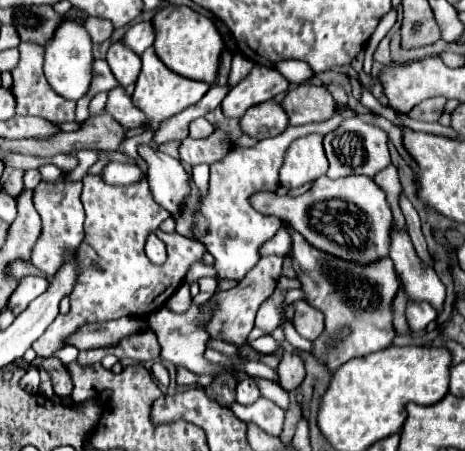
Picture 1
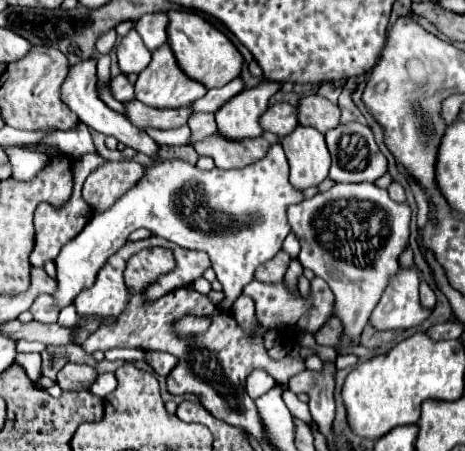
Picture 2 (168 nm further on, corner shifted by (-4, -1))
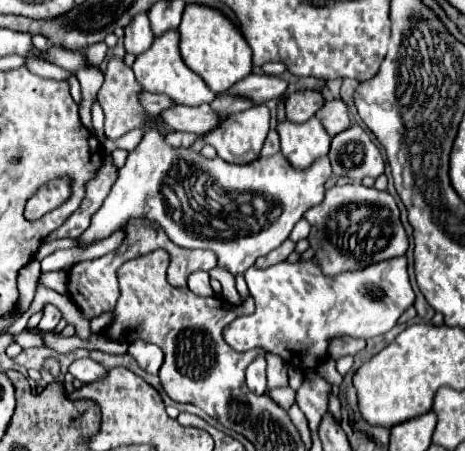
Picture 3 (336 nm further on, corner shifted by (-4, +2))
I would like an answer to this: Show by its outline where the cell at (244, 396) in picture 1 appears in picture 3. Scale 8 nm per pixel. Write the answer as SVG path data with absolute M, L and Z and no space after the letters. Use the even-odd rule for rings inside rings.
M258 356L246 370L246 384L254 394L266 392L266 358Z

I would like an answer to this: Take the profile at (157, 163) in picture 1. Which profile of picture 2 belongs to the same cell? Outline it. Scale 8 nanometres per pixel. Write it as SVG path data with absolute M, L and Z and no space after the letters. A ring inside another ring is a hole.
M90 59L90 61L82 61L74 67L70 67L68 71L68 77L62 85L62 101L80 117L82 123L86 123L88 127L104 133L104 135L112 135L116 137L120 143L140 151L140 153L146 153L150 157L156 157L156 151L158 151L158 145L152 137L146 135L146 131L134 127L124 115L120 113L114 113L108 105L102 105L102 99L96 95L96 59Z

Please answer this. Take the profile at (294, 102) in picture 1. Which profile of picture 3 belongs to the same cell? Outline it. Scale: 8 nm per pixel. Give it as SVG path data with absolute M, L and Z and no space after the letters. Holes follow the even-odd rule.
M328 100L326 104L322 104L322 108L316 112L316 118L324 124L330 136L336 136L350 126L346 104L342 100Z

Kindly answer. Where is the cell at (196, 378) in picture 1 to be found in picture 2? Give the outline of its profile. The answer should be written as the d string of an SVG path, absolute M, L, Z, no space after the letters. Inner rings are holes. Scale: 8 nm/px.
M146 351L144 361L158 373L158 375L168 375L178 363L178 359L170 353L162 353L162 351Z

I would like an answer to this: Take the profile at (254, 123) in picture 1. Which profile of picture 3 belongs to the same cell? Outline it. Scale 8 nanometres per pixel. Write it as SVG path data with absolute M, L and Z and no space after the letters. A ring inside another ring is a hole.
M316 90L294 92L286 98L286 118L290 122L306 122L316 114L316 110L324 104L324 98Z

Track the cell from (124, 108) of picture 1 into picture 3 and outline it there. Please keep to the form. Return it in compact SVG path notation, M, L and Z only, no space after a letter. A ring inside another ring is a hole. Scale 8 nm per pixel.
M176 104L176 106L170 106L170 110L164 110L160 114L160 118L172 130L192 132L196 136L206 134L208 130L216 128L218 122L220 122L220 116L216 116L208 104L194 106L194 108L190 108L190 106L178 106Z

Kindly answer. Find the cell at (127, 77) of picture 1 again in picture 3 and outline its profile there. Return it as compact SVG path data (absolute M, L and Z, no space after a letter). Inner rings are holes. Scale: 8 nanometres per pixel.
M146 12L144 14L138 14L130 26L124 28L124 48L126 52L134 54L134 56L140 56L146 52L146 48L152 46L154 42L154 36L152 36L152 30L150 30L150 24L148 24L148 16Z

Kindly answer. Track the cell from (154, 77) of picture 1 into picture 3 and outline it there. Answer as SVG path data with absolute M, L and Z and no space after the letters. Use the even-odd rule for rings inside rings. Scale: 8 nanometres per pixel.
M170 30L170 32L162 34L162 38L156 38L154 44L150 46L150 50L146 50L142 56L136 58L132 70L134 70L136 78L138 78L138 84L146 92L166 94L168 98L174 98L174 104L200 106L204 102L212 102L216 98L216 94L210 92L210 88L206 86L206 82L184 64L184 60L180 58L178 40L180 40L178 30Z

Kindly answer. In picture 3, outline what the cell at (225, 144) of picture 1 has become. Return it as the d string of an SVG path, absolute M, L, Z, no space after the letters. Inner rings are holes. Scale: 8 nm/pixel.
M270 130L268 136L266 136L266 140L264 140L264 146L262 146L258 158L260 158L260 156L262 156L262 158L264 158L264 156L272 156L272 154L278 154L278 152L280 152L278 132L276 132L276 130Z

